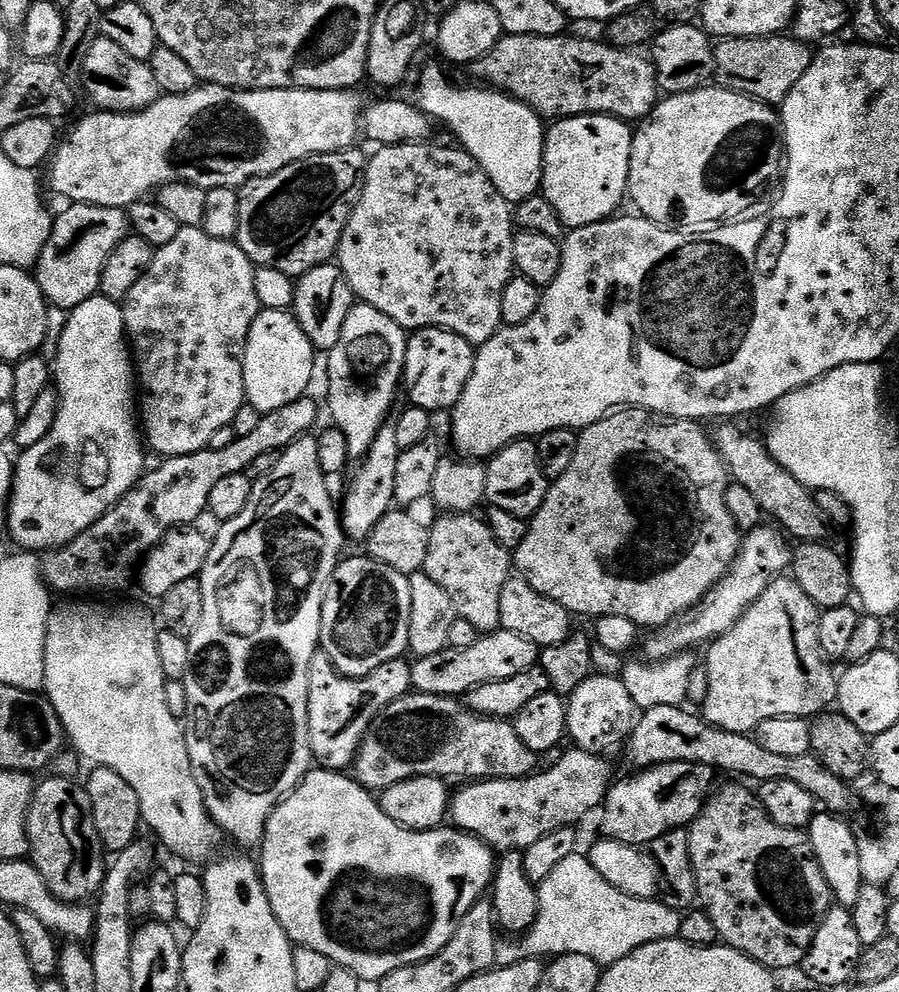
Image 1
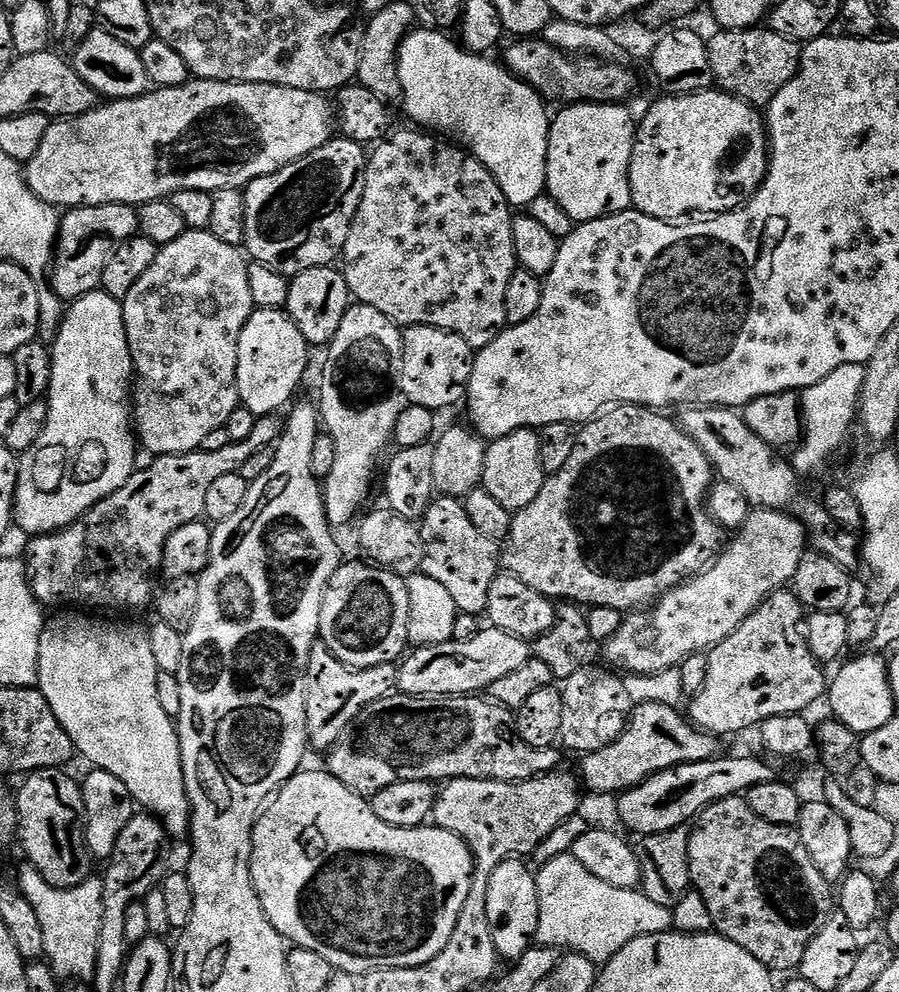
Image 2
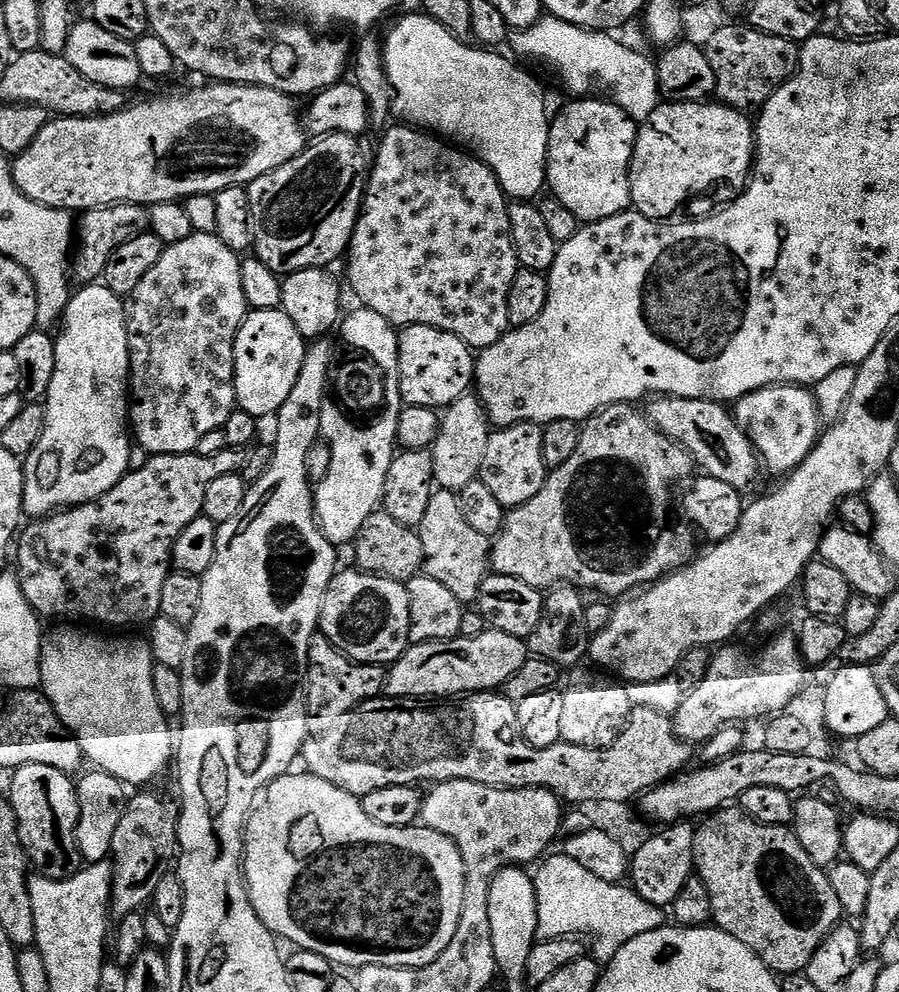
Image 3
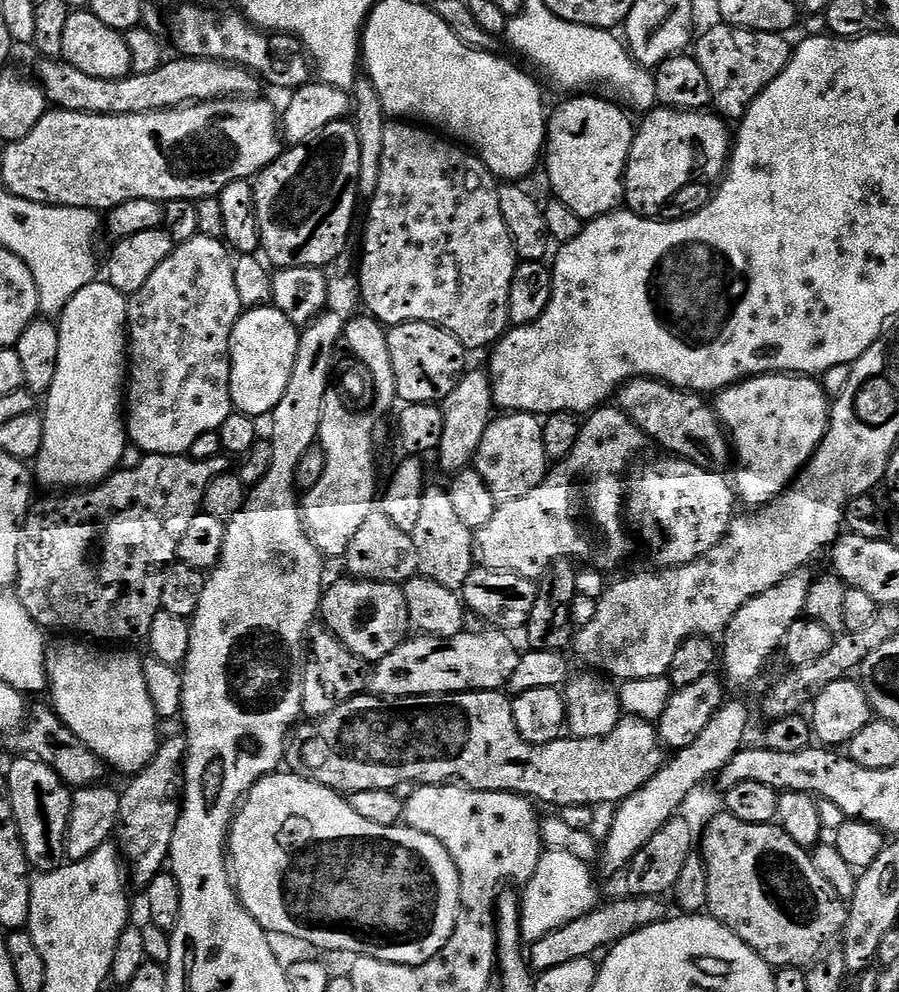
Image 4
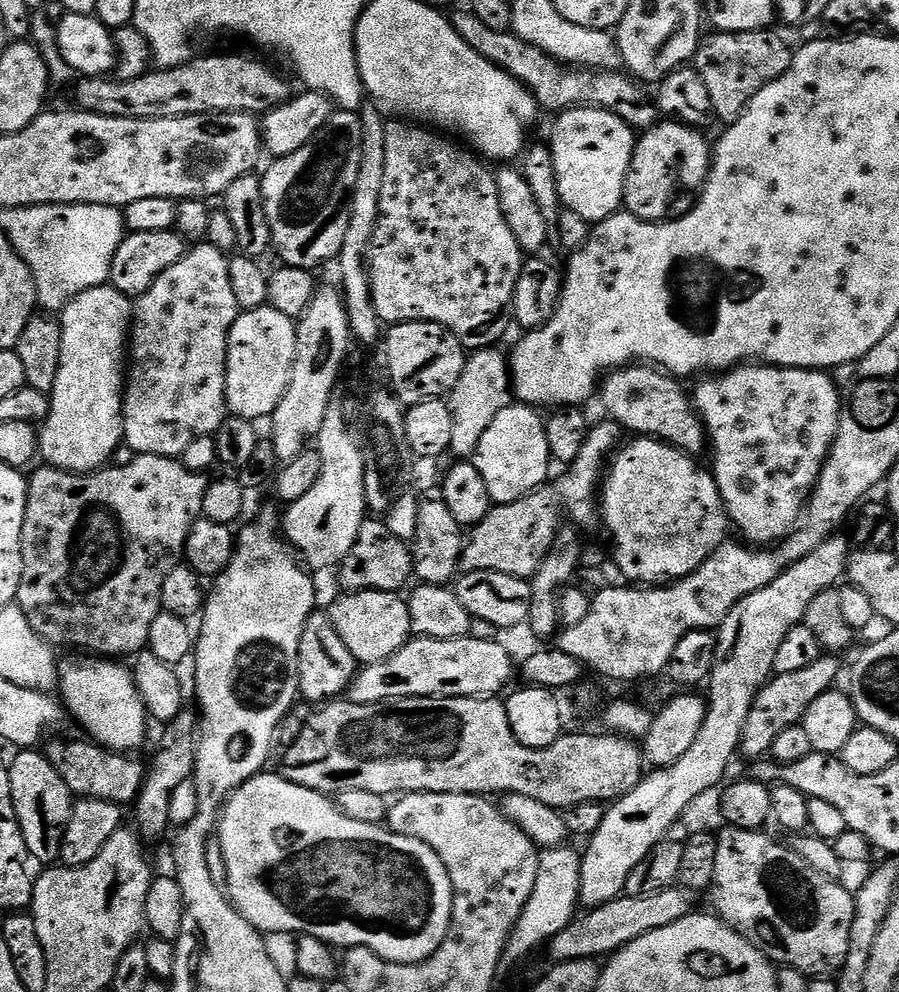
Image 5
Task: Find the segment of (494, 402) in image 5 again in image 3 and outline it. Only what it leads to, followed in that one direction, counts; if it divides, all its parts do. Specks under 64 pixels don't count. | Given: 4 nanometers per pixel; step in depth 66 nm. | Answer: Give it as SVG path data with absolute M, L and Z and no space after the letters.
M475 394L458 398L451 406L443 409L440 417L438 438L430 449L434 458L435 487L445 492L459 493L480 474L482 458L486 455L486 442L490 435L490 421L484 403Z

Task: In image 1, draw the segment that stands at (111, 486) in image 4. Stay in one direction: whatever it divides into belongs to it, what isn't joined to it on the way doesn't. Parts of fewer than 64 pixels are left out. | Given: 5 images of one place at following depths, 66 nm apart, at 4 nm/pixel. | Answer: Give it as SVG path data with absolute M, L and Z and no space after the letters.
M305 394L299 400L290 402L290 406L278 406L278 410L270 410L261 415L258 427L250 434L237 436L230 446L222 450L203 448L194 454L182 454L181 456L169 456L164 459L162 466L154 473L145 472L135 486L130 489L109 512L102 514L82 534L78 534L69 544L63 545L47 553L43 557L42 571L44 582L53 593L72 592L68 594L88 594L84 592L120 592L134 584L134 577L138 572L138 565L142 557L151 550L156 543L164 537L172 528L192 526L197 523L200 515L208 512L210 494L215 484L230 474L248 472L252 467L254 458L271 452L281 453L289 448L292 443L305 434L313 431L320 412L316 404L311 400L311 395Z

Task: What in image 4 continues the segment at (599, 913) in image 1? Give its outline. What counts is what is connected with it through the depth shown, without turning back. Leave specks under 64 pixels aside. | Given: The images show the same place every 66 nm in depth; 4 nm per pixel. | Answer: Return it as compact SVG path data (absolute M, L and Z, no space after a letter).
M555 850L545 851L544 855L541 856L540 861L538 862L538 870L534 870L534 878L530 878L527 884L523 885L522 888L522 919L524 921L525 941L531 942L537 940L538 938L542 938L546 934L550 934L554 930L558 930L562 926L566 926L567 924L574 922L576 918L582 918L587 915L588 912L597 907L598 901L596 901L596 880L592 877L592 872L588 868L591 867L589 867L585 861L574 858L574 854L570 854L569 852L557 852Z

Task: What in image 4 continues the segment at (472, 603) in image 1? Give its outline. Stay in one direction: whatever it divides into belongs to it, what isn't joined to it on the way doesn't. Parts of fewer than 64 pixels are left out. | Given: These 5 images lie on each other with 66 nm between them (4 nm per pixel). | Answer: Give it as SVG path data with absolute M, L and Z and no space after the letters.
M425 487L422 510L418 514L418 526L414 526L411 534L414 546L418 546L419 575L438 582L438 586L446 586L453 590L463 589L472 569L478 564L474 533L458 519L447 487Z

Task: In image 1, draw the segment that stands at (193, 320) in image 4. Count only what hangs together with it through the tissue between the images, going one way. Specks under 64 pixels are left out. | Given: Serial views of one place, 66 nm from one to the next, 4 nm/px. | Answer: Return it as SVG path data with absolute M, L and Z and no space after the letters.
M203 227L181 228L180 233L167 246L162 246L153 251L152 261L146 270L146 274L142 274L142 278L138 278L138 283L130 289L128 297L122 301L124 331L130 345L134 372L138 377L140 391L138 416L142 421L142 432L146 437L147 447L151 451L157 452L165 458L200 452L203 448L208 447L210 438L214 438L217 430L222 430L231 425L234 414L238 414L240 407L246 403L244 395L244 351L250 334L250 326L254 326L254 318L262 310L258 302L258 293L254 290L256 269L257 265L252 263L252 259L243 252L239 244L222 238L210 238L210 234L206 234Z

